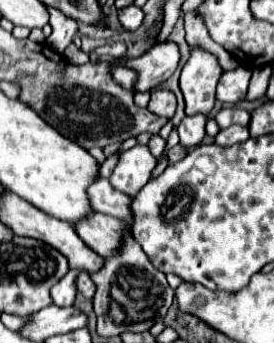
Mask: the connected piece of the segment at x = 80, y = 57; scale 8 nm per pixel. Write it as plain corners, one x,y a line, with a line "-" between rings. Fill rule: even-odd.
70,44
66,50
64,50
64,58
68,60
68,62
72,62
72,64
86,64
90,58
88,58
88,54
84,54
80,48
76,48
74,44

